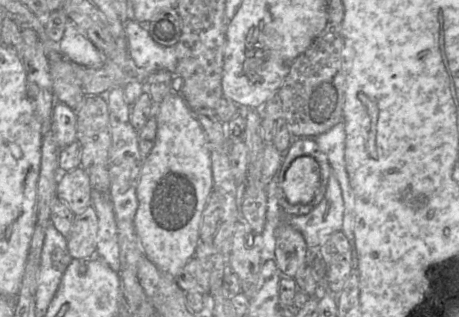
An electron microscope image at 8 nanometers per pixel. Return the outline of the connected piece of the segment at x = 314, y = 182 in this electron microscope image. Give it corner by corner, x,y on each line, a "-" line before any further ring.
300,156
293,160
285,173
280,173
277,185
277,199
285,216
302,216
311,212
317,205
313,206
313,199
320,187
320,167
318,162
311,156

